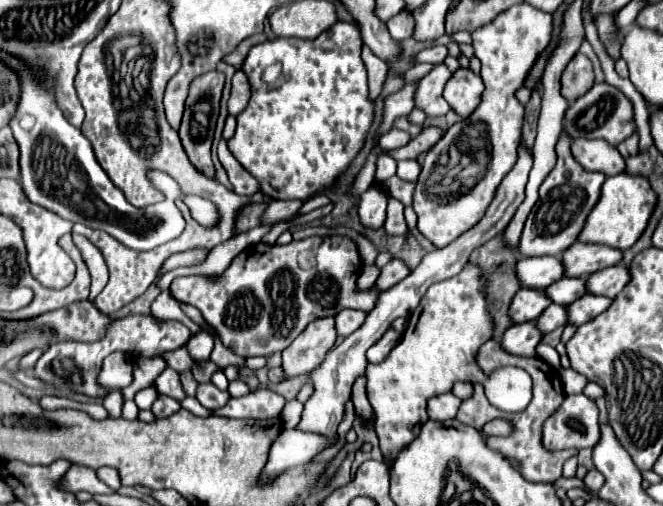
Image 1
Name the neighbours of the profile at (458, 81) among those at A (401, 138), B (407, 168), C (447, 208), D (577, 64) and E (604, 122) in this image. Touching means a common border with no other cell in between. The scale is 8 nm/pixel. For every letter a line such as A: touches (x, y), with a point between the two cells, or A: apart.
A: apart
B: apart
C: touches (480, 97)
D: apart
E: apart

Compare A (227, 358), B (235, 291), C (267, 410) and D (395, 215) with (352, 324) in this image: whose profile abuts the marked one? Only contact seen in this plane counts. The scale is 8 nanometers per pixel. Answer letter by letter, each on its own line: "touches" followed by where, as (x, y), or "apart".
A: apart
B: touches (351, 308)
C: apart
D: apart

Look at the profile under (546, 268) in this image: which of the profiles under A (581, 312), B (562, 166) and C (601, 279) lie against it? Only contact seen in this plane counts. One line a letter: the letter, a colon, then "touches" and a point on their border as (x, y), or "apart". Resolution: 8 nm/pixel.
A: apart
B: touches (539, 255)
C: apart

